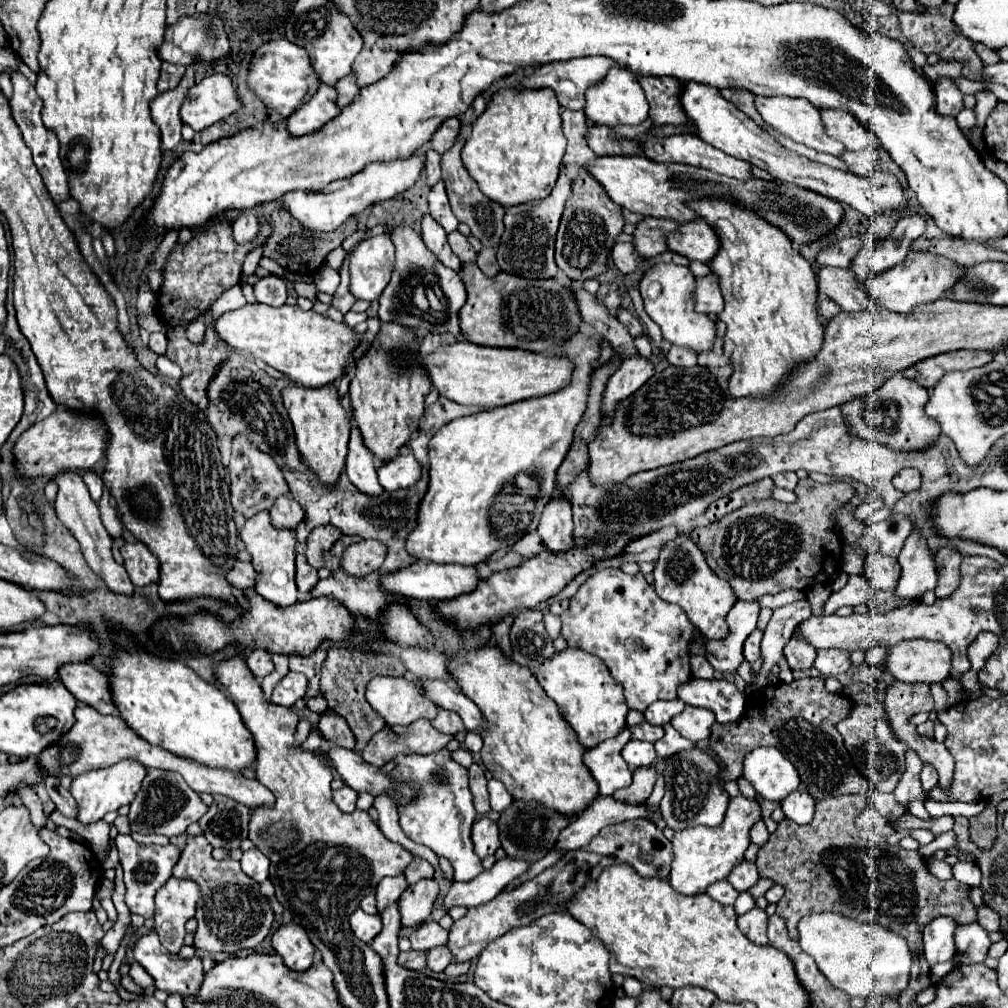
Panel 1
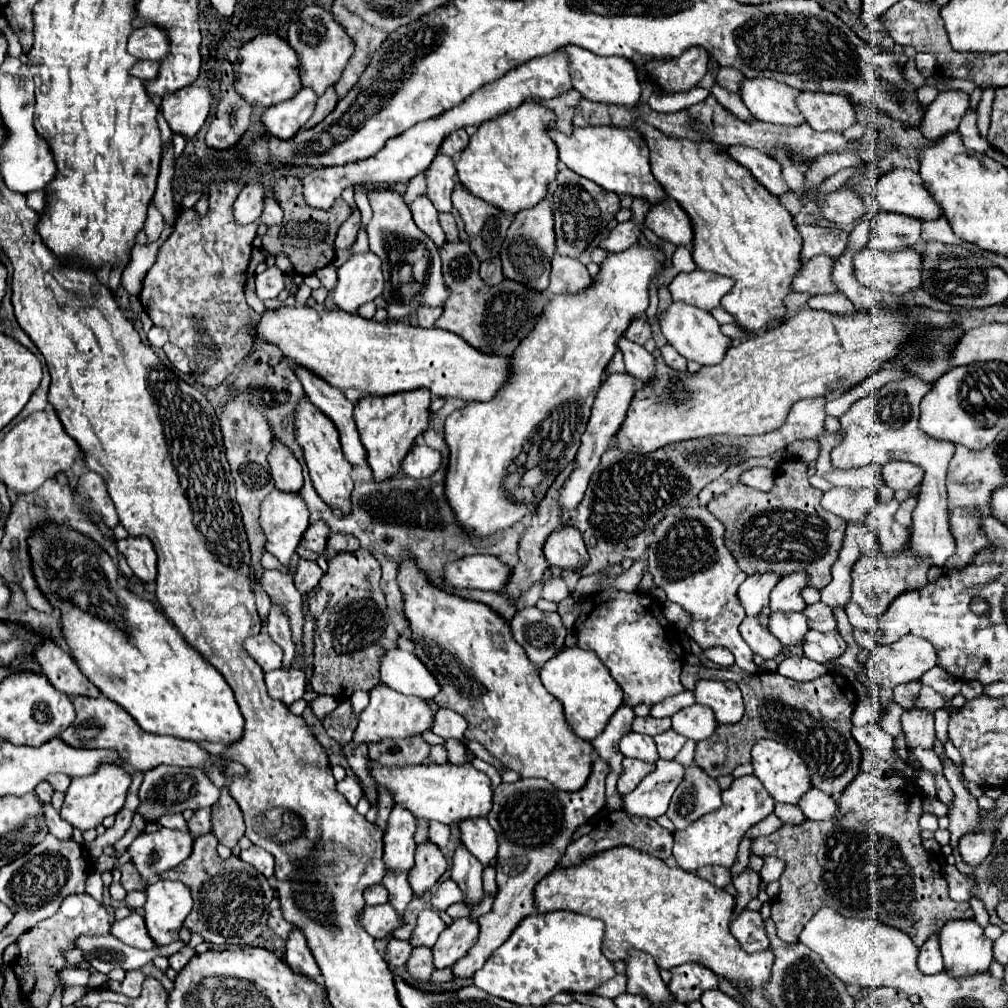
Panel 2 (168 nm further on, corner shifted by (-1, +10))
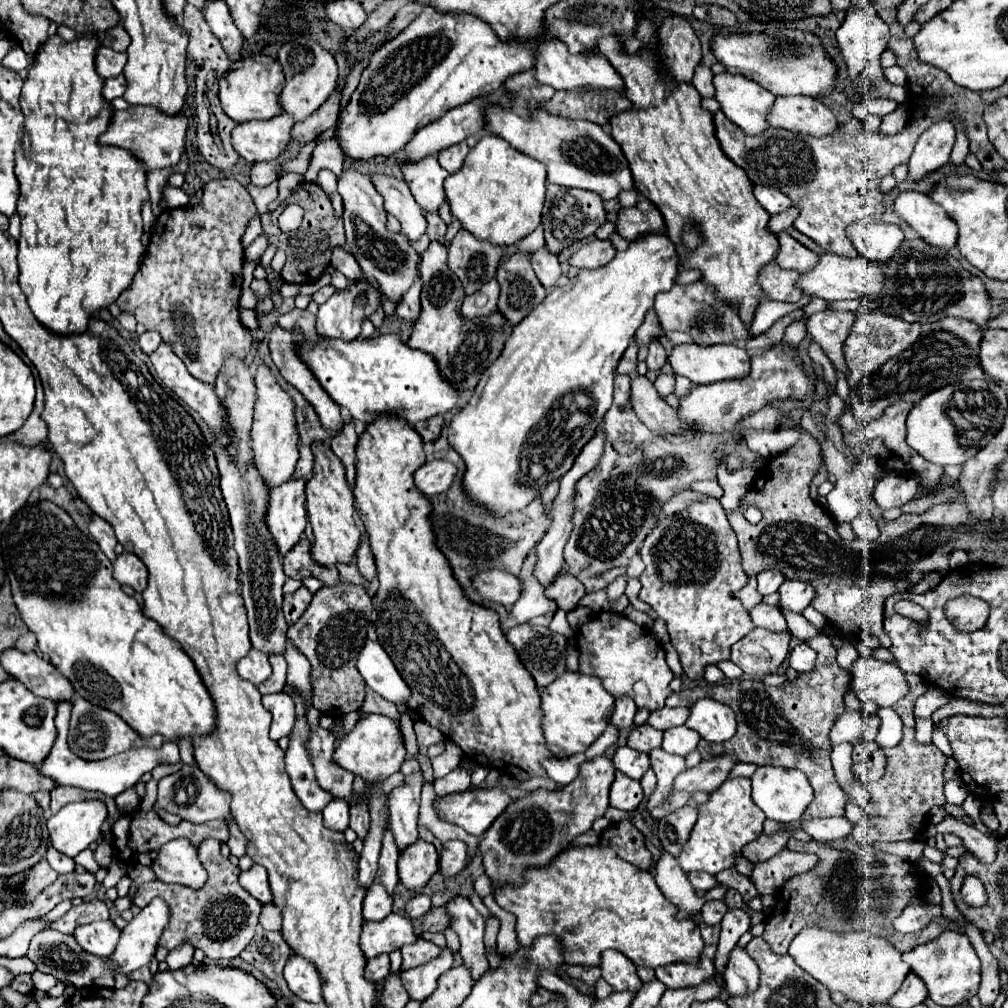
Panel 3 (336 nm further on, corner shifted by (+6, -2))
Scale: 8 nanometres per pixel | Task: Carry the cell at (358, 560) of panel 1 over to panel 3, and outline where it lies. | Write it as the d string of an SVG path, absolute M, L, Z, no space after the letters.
M322 586L314 592L312 604L306 608L304 616L288 628L288 638L312 664L312 704L322 714L338 718L362 706L366 698L366 684L356 668L356 656L360 654L364 640L368 640L368 630L374 628L372 614L372 598L364 586Z

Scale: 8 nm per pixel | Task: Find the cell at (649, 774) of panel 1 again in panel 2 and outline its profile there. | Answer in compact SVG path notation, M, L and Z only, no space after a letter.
M625 758L625 760L623 760L623 772L621 772L619 780L617 780L617 790L619 790L619 794L625 796L625 794L633 792L633 790L639 786L639 782L641 782L647 774L651 774L653 770L655 770L653 764L643 764L643 762L639 762L639 760Z

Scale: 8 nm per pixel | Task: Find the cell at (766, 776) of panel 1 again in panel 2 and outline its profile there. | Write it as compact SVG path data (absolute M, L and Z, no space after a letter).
M759 740L753 750L753 768L755 776L763 782L767 792L773 796L775 802L785 802L785 804L797 804L801 796L811 788L811 772L807 764L799 758L797 752L791 752L791 748L775 742L775 740Z

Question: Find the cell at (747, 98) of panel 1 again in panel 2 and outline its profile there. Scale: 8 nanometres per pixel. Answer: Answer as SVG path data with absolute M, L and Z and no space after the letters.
M721 66L717 72L717 82L721 86L725 86L731 92L737 92L737 82L743 78L743 74L737 68L729 68L729 66Z

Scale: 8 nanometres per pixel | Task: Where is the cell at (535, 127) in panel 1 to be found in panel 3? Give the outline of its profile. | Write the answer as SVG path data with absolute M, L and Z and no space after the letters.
M488 134L470 150L470 154L466 142L462 142L440 152L438 162L450 172L444 180L450 210L476 238L510 246L528 236L540 224L546 194L546 168L540 160L516 152L506 140Z

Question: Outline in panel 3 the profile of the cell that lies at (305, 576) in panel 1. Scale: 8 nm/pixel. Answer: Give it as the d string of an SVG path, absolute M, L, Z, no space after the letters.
M300 586L296 592L284 596L282 610L284 610L284 616L286 616L288 624L294 624L304 614L310 600L312 600L312 592L306 586Z

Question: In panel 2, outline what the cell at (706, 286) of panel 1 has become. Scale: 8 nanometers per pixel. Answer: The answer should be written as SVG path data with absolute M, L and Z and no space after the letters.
M703 270L677 274L669 284L673 302L687 302L707 312L721 306L721 298L727 292L731 292L731 288L733 288L731 278L725 278L713 272L703 272Z

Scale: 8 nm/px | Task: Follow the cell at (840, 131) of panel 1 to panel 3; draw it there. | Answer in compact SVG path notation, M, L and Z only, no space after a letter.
M778 96L772 112L768 114L768 122L774 128L810 136L826 136L840 126L828 106L824 106L818 98L808 96Z

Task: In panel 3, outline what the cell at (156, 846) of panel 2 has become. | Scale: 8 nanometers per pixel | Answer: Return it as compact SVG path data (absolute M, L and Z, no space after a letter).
M182 838L166 842L158 850L158 858L152 860L150 868L162 882L184 884L190 888L200 888L206 882L206 870L198 860L196 848Z

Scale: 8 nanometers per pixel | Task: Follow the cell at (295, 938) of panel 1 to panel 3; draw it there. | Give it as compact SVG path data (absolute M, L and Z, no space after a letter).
M292 954L284 966L284 980L288 988L302 1000L322 1002L322 980L318 970L298 954Z

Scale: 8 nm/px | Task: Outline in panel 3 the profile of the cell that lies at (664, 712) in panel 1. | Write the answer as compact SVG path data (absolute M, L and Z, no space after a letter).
M664 706L664 708L660 708L660 710L650 712L648 724L650 724L652 728L666 730L666 728L684 724L688 716L690 716L690 708L668 708L668 706Z

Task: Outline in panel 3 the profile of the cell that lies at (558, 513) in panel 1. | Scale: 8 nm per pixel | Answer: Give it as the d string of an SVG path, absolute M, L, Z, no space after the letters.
M560 572L560 576L556 576L556 580L552 584L548 584L548 588L544 590L544 594L552 600L556 600L558 608L570 612L576 608L578 600L584 596L584 584L580 584L580 580L576 580L574 576L568 576L568 572Z

